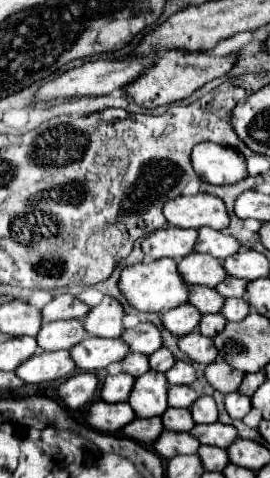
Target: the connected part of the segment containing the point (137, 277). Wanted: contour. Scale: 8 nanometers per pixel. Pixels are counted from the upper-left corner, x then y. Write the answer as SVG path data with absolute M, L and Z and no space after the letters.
M158 259L158 261L144 261L122 269L120 275L120 291L126 295L128 303L138 311L156 311L166 313L178 305L188 303L190 285L178 273L174 259Z

